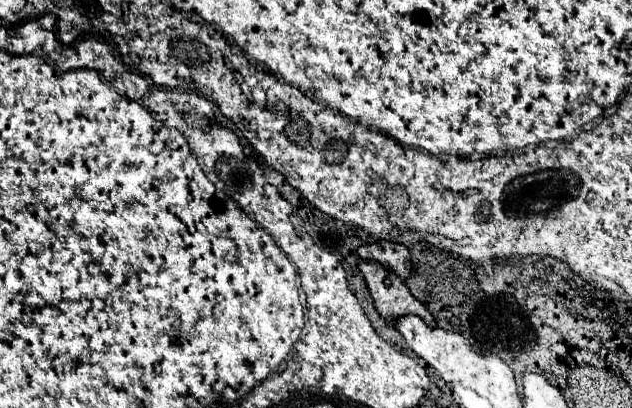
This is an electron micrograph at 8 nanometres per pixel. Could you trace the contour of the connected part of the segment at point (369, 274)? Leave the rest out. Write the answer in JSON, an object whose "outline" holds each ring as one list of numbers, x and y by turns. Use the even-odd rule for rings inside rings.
{"outline":[[361,261,359,269,375,301,375,309,389,325,393,325,399,317,413,313,413,315,419,315,429,327,437,327,433,315,425,309,425,305,421,305,411,295,411,291,403,281,399,281,399,277,395,277,393,273,385,273,387,269,383,269,383,265,373,261,371,263]]}

